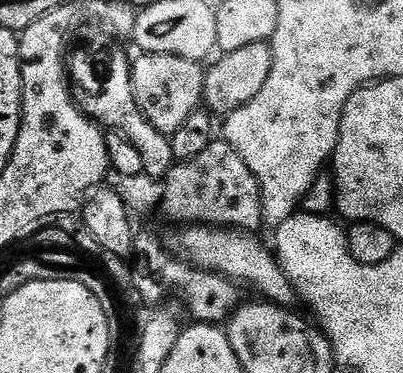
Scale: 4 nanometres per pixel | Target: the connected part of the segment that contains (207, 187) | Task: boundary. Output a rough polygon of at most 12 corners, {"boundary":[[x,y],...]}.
{"boundary":[[228,142],[162,183],[172,222],[261,229],[260,185]]}

